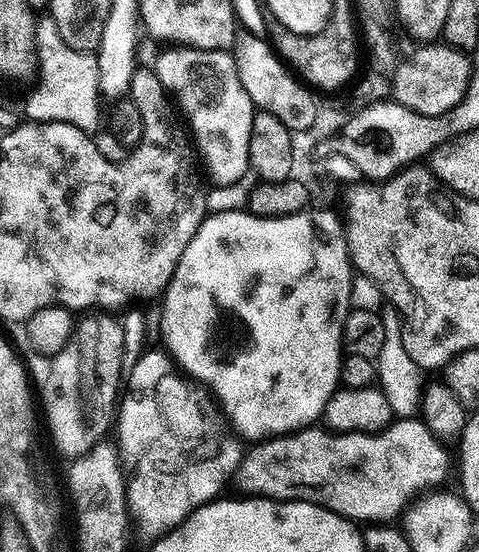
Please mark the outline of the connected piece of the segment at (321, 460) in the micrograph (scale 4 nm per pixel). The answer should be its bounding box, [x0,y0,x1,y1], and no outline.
[235,416,449,524]

